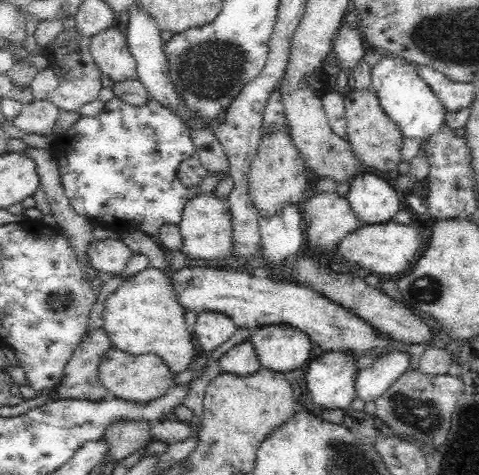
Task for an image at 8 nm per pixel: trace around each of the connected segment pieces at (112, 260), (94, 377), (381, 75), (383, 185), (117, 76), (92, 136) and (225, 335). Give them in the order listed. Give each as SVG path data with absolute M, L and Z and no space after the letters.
M119 237L92 240L87 245L90 265L99 273L122 273L135 253Z
M102 329L84 336L67 363L64 375L44 396L48 401L69 399L104 401L111 393L100 382L99 365L103 354L110 348L112 348L110 340Z
M382 55L378 64L371 70L370 87L377 95L377 101L401 130L403 138L422 141L434 136L445 124L446 110L438 97L430 90L428 84L421 79L416 67L404 58Z
M364 173L354 177L347 194L360 223L386 223L402 207L396 190L382 177Z
M118 26L104 29L90 39L94 62L102 74L106 74L115 83L139 80L137 62L127 47L123 29Z
M114 97L111 101L105 103L103 111L96 118L80 117L76 120L76 123L69 128L64 136L58 137L55 140L55 143L51 146L50 153L57 164L59 181L63 193L69 200L70 206L75 209L80 216L85 216L90 222L106 222L106 224L124 224L124 222L126 222L126 224L132 224L135 230L141 230L142 232L146 232L146 234L150 234L150 236L154 236L156 242L159 242L158 231L160 228L168 223L179 224L186 203L192 197L192 191L180 183L176 175L178 163L195 154L190 131L191 128L189 128L189 124L185 124L182 115L172 113L170 109L164 113L160 103L154 101L152 97L150 97L150 100L148 100L146 104L139 106L126 104L117 97Z
M203 311L197 316L194 336L202 350L208 354L223 346L239 328L230 317L217 311Z

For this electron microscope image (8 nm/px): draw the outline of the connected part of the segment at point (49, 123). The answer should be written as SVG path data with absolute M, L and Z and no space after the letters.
M48 98L46 100L32 100L28 104L23 104L22 112L14 119L12 125L28 134L47 135L59 119L59 108Z

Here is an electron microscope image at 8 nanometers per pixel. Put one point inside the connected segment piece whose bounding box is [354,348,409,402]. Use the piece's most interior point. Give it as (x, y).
(370, 383)

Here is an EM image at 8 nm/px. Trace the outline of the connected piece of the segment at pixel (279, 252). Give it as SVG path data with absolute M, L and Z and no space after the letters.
M284 206L282 214L274 218L260 218L261 248L268 261L278 264L292 256L303 245L303 217L299 206Z

